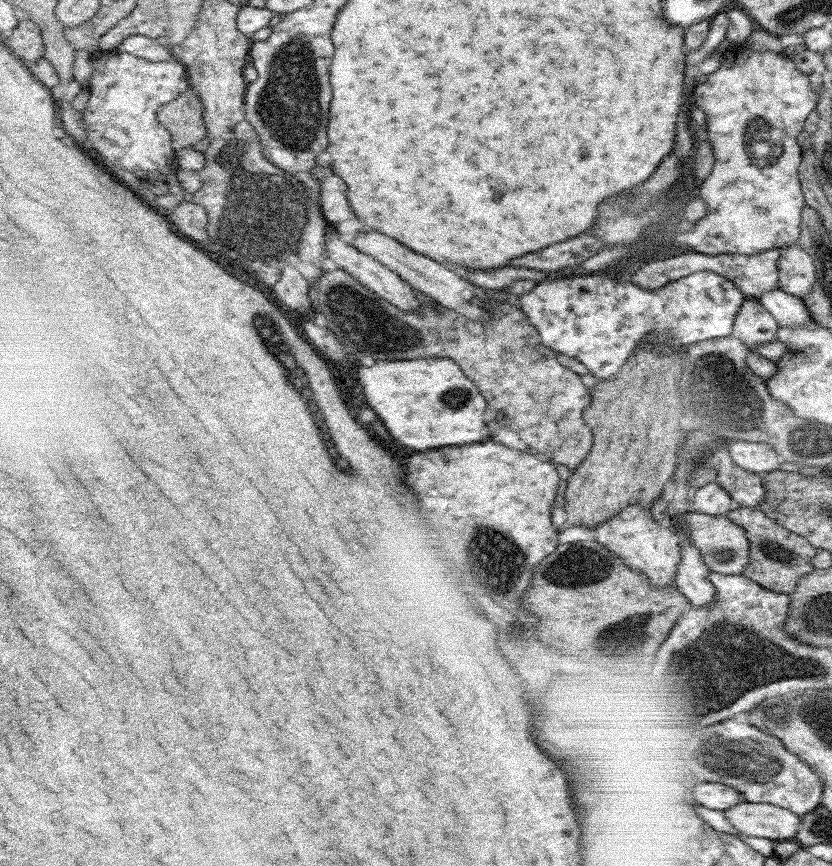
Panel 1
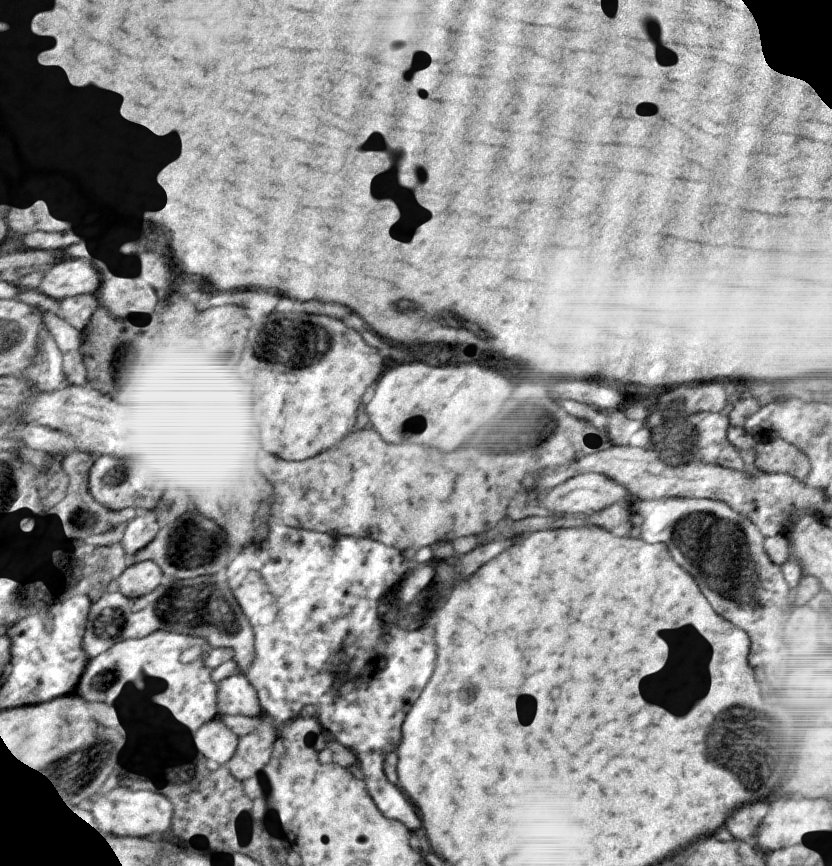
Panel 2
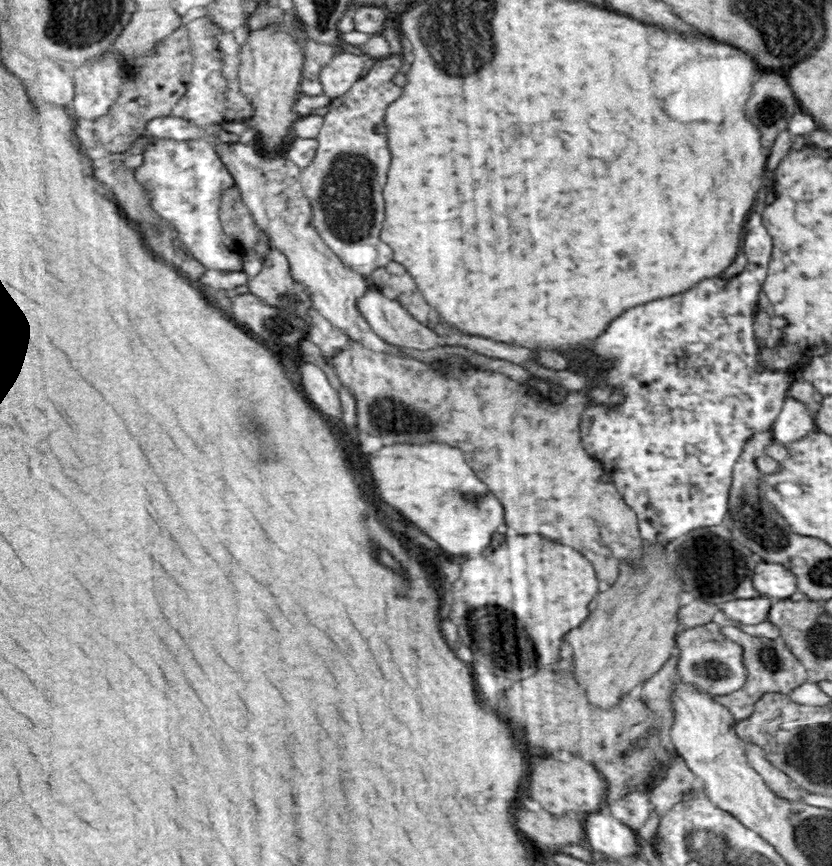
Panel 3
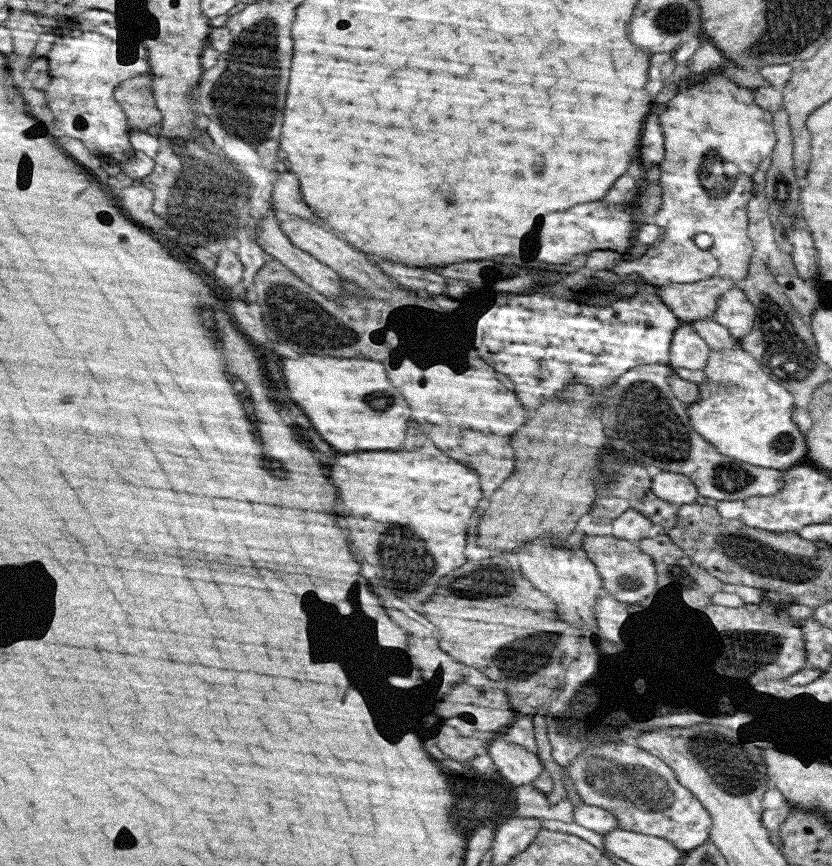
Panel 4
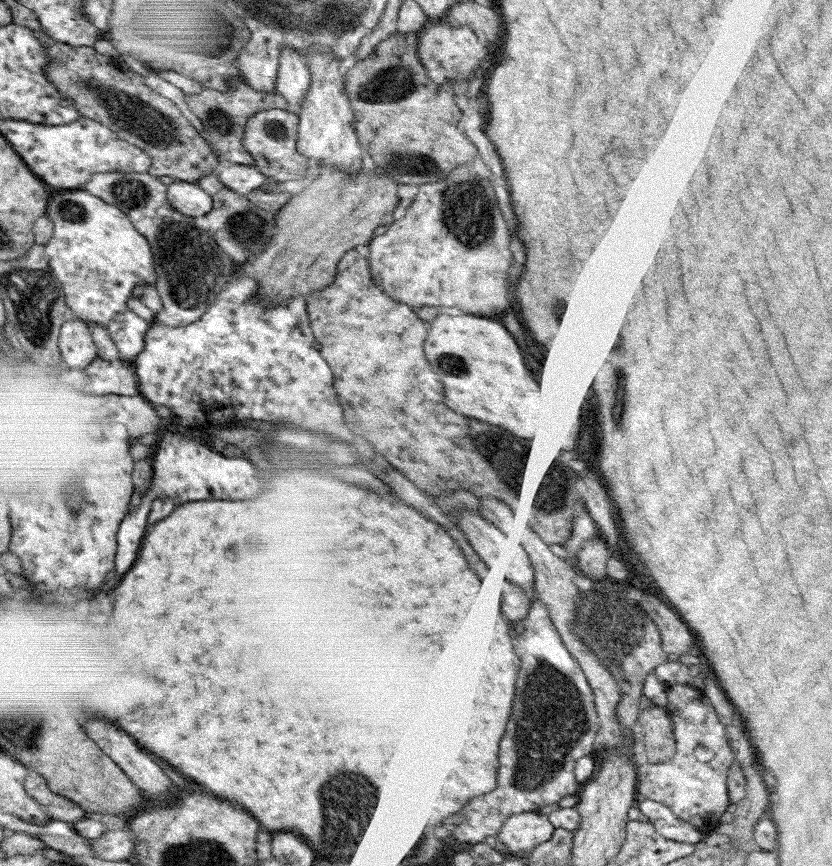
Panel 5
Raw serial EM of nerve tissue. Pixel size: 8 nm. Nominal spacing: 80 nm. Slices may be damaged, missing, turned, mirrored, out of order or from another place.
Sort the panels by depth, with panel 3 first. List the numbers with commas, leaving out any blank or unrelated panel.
3, 2, 5, 4, 1

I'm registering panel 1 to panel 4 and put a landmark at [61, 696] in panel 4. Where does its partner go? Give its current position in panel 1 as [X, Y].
[164, 720]

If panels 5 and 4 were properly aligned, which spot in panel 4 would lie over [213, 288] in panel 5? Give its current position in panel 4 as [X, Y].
[622, 408]

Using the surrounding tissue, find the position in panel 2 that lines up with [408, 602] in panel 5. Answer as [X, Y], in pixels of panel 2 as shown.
[587, 589]

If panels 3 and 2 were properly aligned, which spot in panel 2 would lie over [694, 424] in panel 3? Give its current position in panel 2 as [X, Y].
[307, 633]

